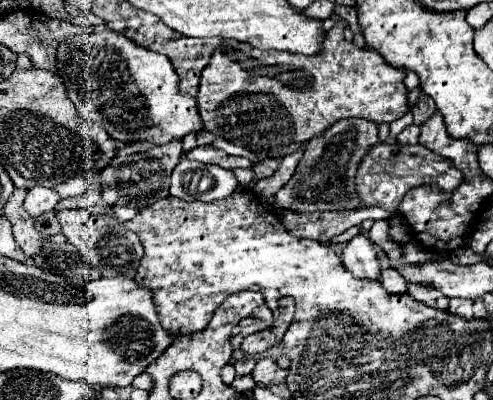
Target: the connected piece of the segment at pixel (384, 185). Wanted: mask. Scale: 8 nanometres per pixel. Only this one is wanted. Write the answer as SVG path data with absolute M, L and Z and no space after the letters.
M379 142L369 148L367 156L359 162L359 172L355 174L355 192L363 206L379 206L387 212L395 212L403 196L417 186L435 186L443 194L451 194L463 182L463 172L459 172L451 160L427 150L421 144L397 144Z

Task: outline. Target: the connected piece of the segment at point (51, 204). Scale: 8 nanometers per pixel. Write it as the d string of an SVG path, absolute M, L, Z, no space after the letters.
M35 186L31 190L27 190L27 196L25 196L25 202L23 202L23 208L33 216L41 216L43 212L49 212L57 206L59 202L59 194L51 188L43 188L43 186Z

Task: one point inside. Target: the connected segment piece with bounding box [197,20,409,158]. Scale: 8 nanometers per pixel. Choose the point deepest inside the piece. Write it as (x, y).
(270, 105)

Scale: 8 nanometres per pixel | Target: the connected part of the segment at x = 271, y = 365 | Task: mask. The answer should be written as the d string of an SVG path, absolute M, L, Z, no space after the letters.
M261 358L257 360L253 372L251 372L251 378L257 382L257 384L279 384L285 380L285 370L281 370L273 360L269 358Z

